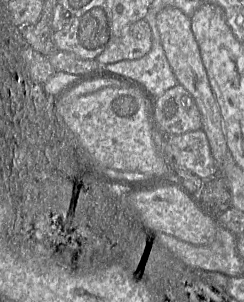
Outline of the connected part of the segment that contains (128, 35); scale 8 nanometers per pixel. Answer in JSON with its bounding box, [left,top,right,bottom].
[95,19,151,65]

